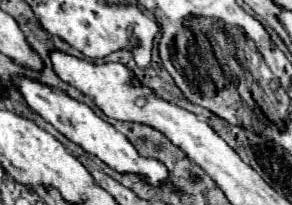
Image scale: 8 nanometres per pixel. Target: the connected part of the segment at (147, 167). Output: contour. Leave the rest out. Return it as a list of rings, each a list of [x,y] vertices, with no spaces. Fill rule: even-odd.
[[[16,78],[16,86],[20,88],[24,100],[28,102],[28,106],[34,112],[38,112],[46,122],[50,122],[70,142],[82,146],[84,152],[88,152],[92,156],[98,156],[104,164],[108,164],[110,168],[114,168],[120,174],[138,174],[150,186],[164,186],[166,184],[168,168],[156,158],[140,156],[138,150],[128,142],[128,138],[122,132],[118,132],[112,124],[108,124],[102,118],[98,118],[86,104],[82,104],[78,100],[72,100],[68,94],[56,92],[50,86],[34,82],[30,78]]]

